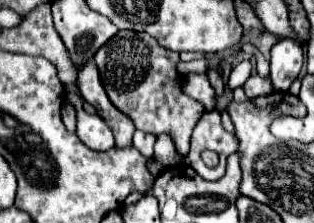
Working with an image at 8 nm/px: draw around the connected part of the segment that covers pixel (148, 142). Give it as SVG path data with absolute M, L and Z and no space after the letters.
M140 130L134 132L134 148L136 148L142 156L152 158L152 154L154 154L154 142L156 142L156 136L146 134L146 132L140 132Z

